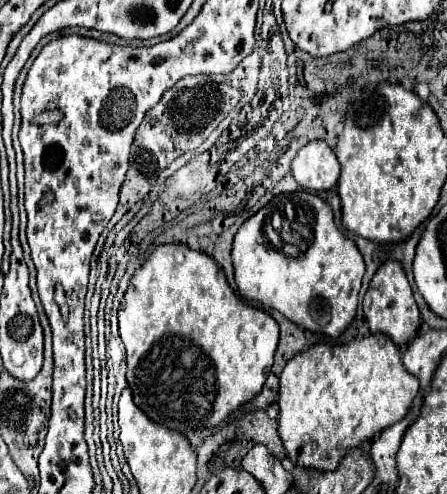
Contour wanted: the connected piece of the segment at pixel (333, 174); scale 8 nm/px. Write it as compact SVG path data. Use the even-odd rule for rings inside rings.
M312 140L298 150L292 160L292 176L310 190L330 190L340 176L334 150L324 140Z

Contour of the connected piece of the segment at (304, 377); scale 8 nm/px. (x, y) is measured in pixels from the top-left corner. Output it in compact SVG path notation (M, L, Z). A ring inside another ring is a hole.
M370 334L342 346L330 346L324 342L314 344L288 360L280 376L276 402L280 410L278 436L284 444L288 460L308 470L334 470L350 450L370 442L376 434L380 434L380 430L386 430L394 422L402 420L418 394L416 378L404 370L400 350L386 334Z

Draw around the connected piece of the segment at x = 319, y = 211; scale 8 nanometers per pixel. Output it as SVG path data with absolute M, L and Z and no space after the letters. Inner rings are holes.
M290 192L272 198L252 218L248 218L234 236L232 260L236 284L246 300L262 302L310 332L324 332L338 338L354 320L358 306L358 290L364 276L364 260L356 244L342 236L334 224L332 208L310 192Z

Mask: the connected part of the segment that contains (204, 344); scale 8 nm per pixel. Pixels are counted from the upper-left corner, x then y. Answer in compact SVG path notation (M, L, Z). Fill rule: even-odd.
M164 244L158 246L152 256L134 272L134 276L130 278L130 284L122 296L122 302L118 306L118 326L120 326L120 338L126 346L126 378L128 378L128 388L132 390L134 402L136 406L154 422L176 430L180 434L188 434L188 432L196 432L196 430L206 430L206 428L214 428L216 424L220 424L232 410L236 410L240 404L250 402L252 398L256 398L256 394L262 390L272 362L274 362L274 352L278 346L278 326L276 320L266 314L260 308L254 308L250 304L246 304L244 300L240 300L234 290L230 288L230 284L226 282L226 274L224 270L214 262L212 256L200 252L200 250L192 250L186 244Z

